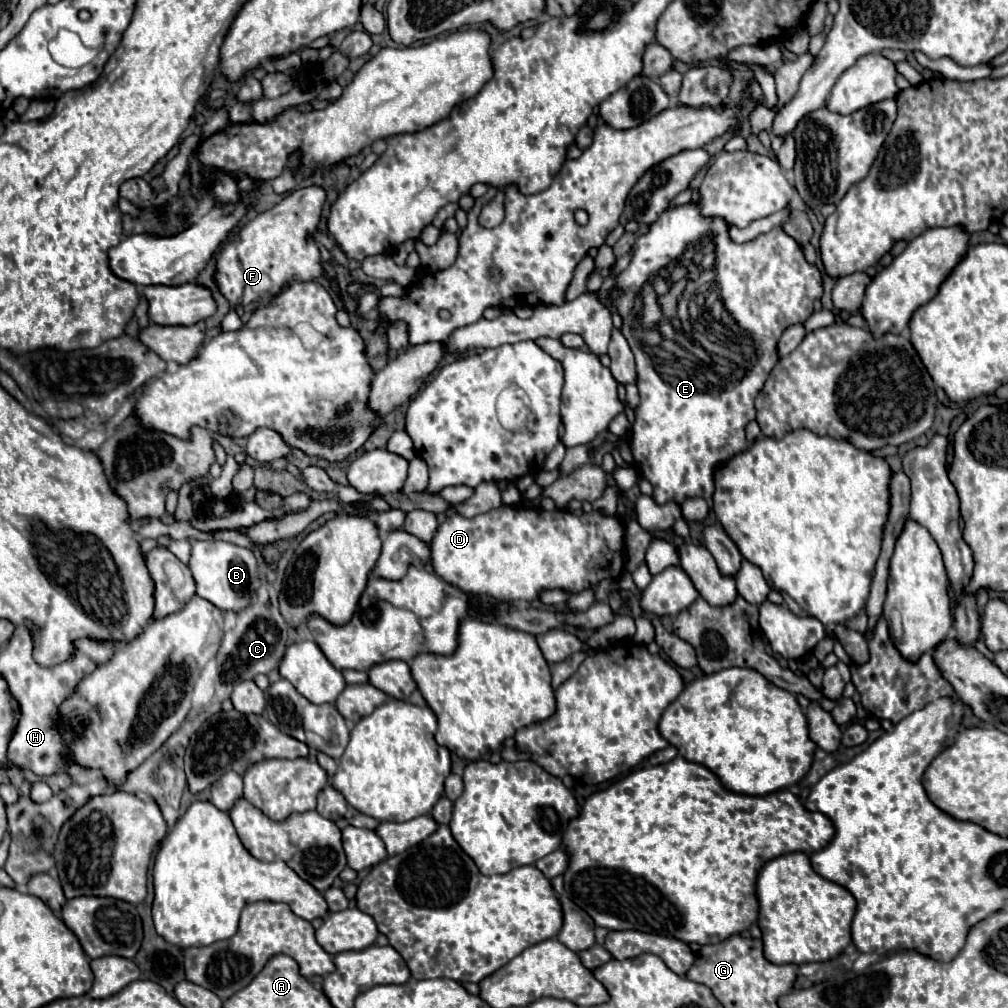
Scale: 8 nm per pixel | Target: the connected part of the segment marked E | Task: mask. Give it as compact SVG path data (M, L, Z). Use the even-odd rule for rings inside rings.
M683 204L679 208L665 210L657 222L651 224L651 230L637 238L633 244L633 260L619 274L617 287L613 288L610 299L623 316L623 336L627 338L637 360L637 386L641 402L635 408L635 422L631 428L631 452L639 474L653 486L655 502L683 504L687 498L707 496L713 486L715 468L747 448L745 424L755 418L755 398L759 396L759 390L769 378L773 366L779 362L777 342L785 328L791 324L801 324L809 318L809 314L813 314L813 300L821 294L821 272L805 260L799 244L781 228L773 228L747 244L733 244L727 236L727 224L717 218L701 216L697 204ZM701 238L711 238L711 254L715 258L713 266L723 302L717 294L717 286L709 282L707 292L701 290L695 294L693 304L679 296L675 296L673 302L667 298L667 304L677 306L659 306L663 314L659 314L657 320L651 316L645 318L647 304L641 302L641 290L647 284L653 286L653 274L659 274L675 262L675 258L683 256L689 244L695 244Z

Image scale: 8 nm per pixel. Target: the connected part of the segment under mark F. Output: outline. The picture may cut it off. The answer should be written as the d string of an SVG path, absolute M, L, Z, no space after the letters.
M311 186L295 190L277 206L247 222L235 238L219 252L215 264L215 282L219 292L235 304L249 304L255 300L271 300L291 282L315 280L323 274L319 250L313 236L309 236L321 218L325 190Z

